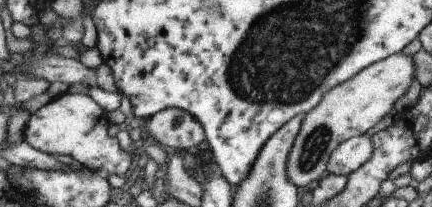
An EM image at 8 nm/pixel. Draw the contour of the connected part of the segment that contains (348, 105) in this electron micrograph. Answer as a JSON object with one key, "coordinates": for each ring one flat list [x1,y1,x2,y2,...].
{"coordinates":[[397,53,374,62,360,70,349,81,337,85,323,98,315,110,311,110,305,116,304,126,289,158,289,178,300,189,323,178,327,160,341,144,350,138,365,135,391,112,397,99,411,88,413,80,416,79,415,64,411,57,411,55]]}

